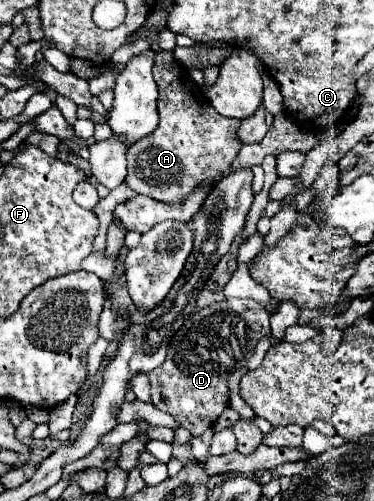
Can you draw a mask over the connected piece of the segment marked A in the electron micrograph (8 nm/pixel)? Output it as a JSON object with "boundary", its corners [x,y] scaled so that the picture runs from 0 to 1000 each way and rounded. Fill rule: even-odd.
{"boundary":[[[422,104],[406,140],[428,184],[428,248],[412,267],[342,299],[337,367],[369,387],[465,407],[497,399],[497,391],[545,359],[578,355],[615,335],[620,319],[647,295],[647,283],[631,267],[642,240],[583,228],[540,188],[535,172],[513,164],[503,140],[465,120],[460,104]]]}

